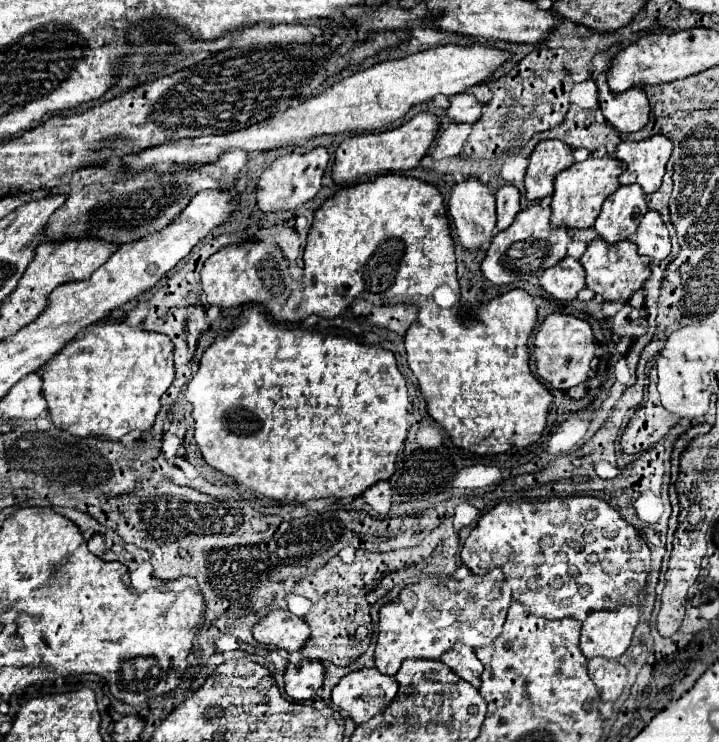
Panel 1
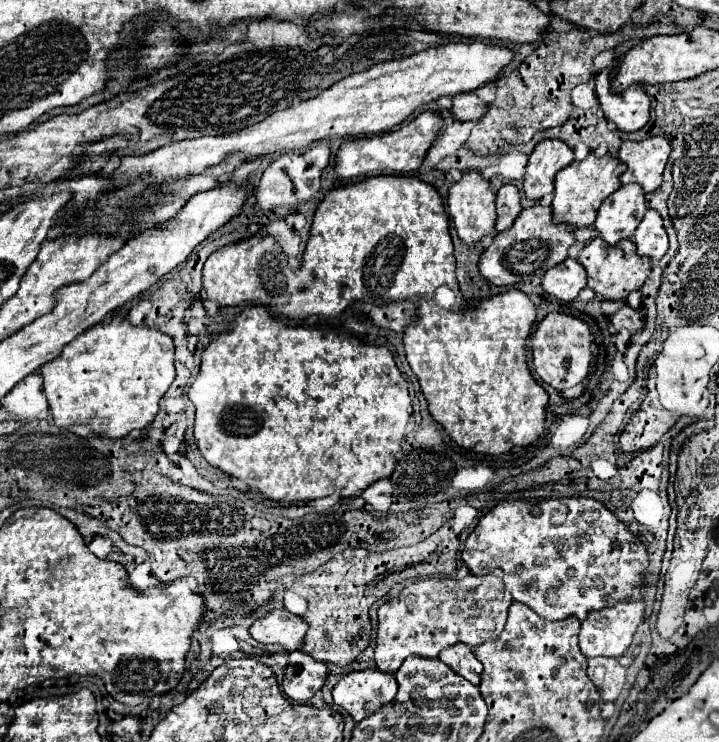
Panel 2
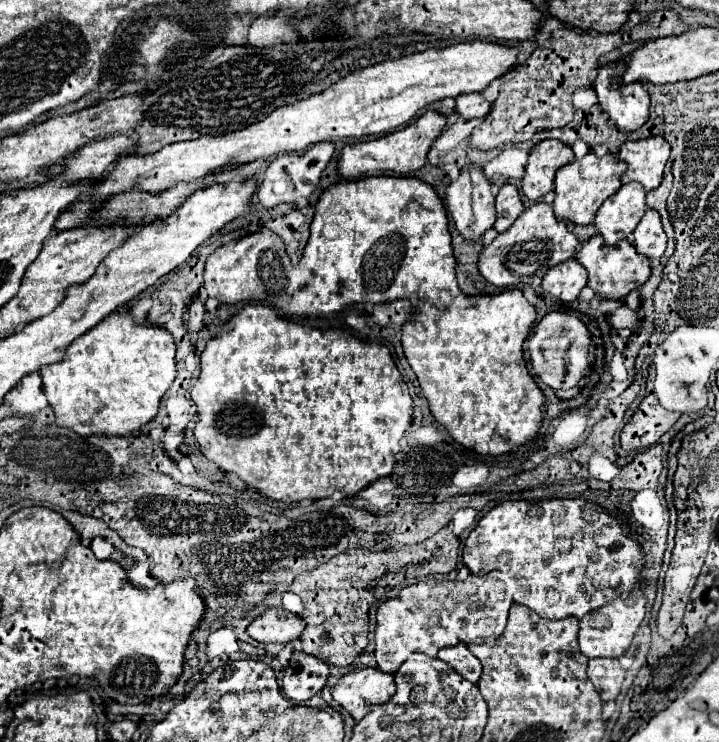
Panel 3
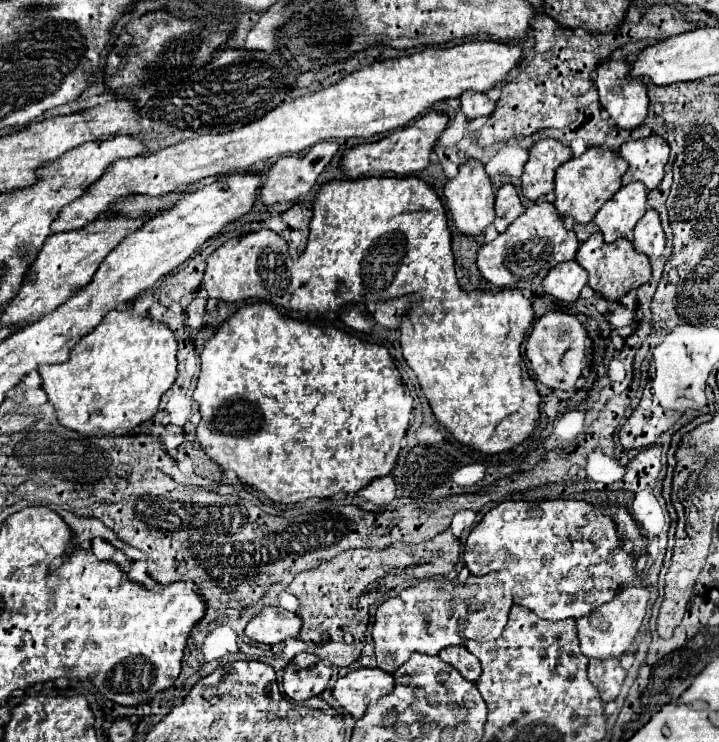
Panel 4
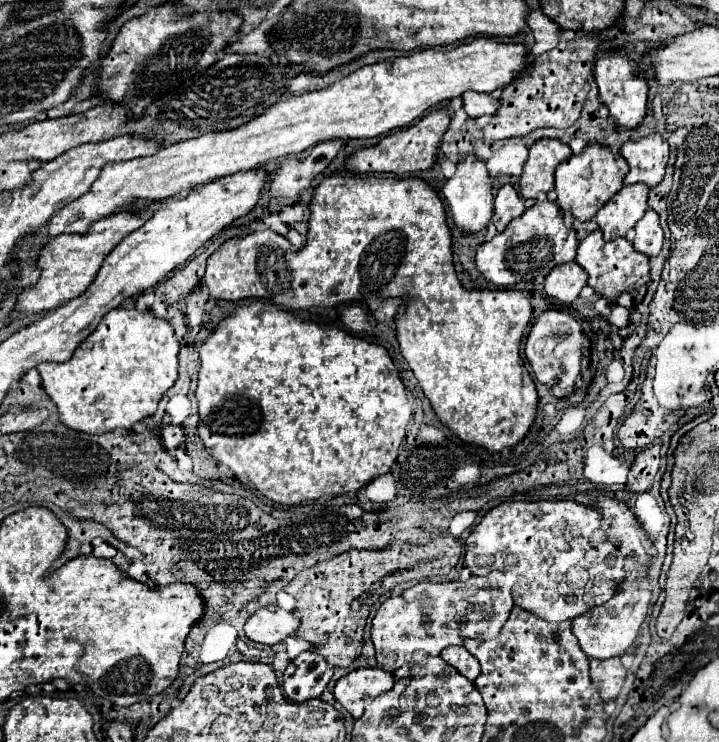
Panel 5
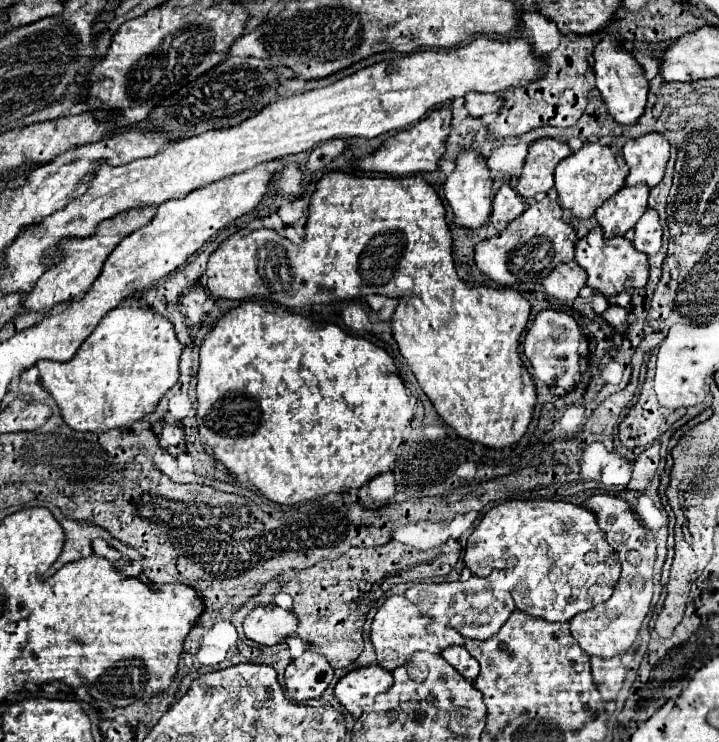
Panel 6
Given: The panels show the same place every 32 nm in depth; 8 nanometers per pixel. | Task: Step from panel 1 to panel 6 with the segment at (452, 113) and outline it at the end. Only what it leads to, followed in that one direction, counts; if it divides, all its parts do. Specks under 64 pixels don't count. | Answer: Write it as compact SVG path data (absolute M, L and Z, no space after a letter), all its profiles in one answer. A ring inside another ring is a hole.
M468 92L464 96L466 100L466 110L470 112L470 116L480 118L484 114L492 114L498 112L502 108L502 98L494 96L494 94L478 94L478 92Z

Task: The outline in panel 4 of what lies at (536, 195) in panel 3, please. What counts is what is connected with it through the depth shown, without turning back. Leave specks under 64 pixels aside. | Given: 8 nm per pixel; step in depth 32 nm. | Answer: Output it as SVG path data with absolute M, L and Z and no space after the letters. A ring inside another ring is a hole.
M540 140L530 148L530 158L522 174L522 194L536 202L554 190L556 168L572 160L574 154L570 146L560 140Z

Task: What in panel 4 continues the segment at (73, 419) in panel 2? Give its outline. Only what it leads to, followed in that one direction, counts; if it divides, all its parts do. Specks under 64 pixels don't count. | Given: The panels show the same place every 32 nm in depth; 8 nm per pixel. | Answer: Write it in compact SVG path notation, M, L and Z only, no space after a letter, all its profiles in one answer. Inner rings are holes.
M112 310L100 326L86 334L70 352L70 358L62 364L40 366L42 388L48 394L48 402L56 408L58 422L70 430L88 436L104 434L132 434L140 424L154 418L162 394L176 380L176 338L166 324L140 318L132 310Z

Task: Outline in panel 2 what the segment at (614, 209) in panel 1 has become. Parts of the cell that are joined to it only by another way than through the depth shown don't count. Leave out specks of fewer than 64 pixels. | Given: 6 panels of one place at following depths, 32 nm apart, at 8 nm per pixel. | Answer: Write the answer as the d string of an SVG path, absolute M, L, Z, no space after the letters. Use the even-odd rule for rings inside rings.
M638 184L620 186L602 202L594 228L608 244L616 244L634 234L646 210L644 190Z

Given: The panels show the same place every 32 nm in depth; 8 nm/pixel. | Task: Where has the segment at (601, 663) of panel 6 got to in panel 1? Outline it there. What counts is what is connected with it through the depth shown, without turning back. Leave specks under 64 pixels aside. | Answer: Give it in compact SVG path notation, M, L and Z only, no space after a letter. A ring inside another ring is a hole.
M590 660L588 662L588 674L592 682L596 684L600 698L616 702L624 690L626 684L626 668L616 660Z

